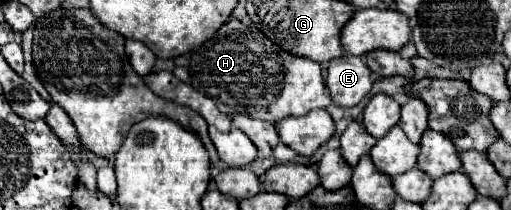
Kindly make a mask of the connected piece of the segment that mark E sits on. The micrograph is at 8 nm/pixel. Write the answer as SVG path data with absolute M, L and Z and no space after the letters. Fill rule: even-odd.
M342 55L328 65L326 87L340 107L354 107L372 89L372 71L356 55Z

